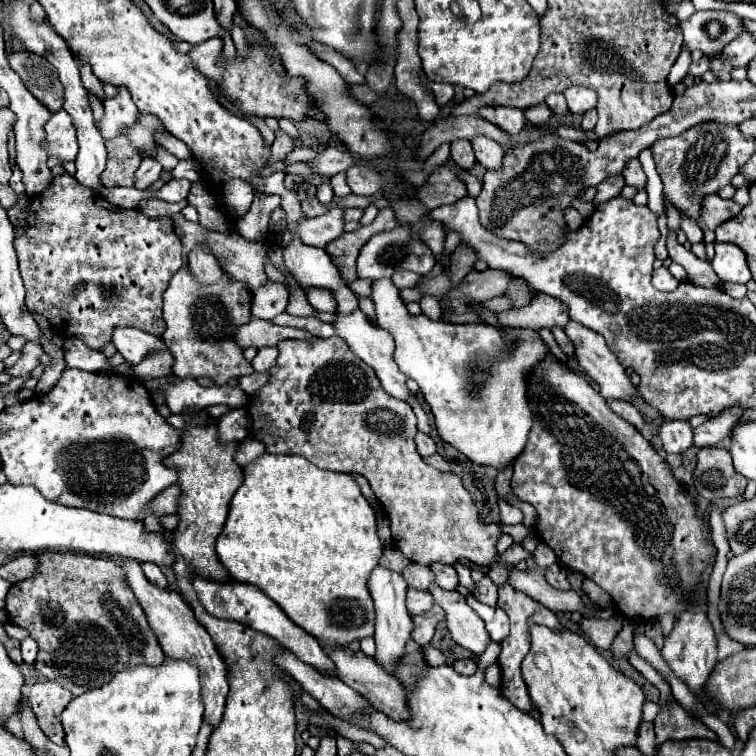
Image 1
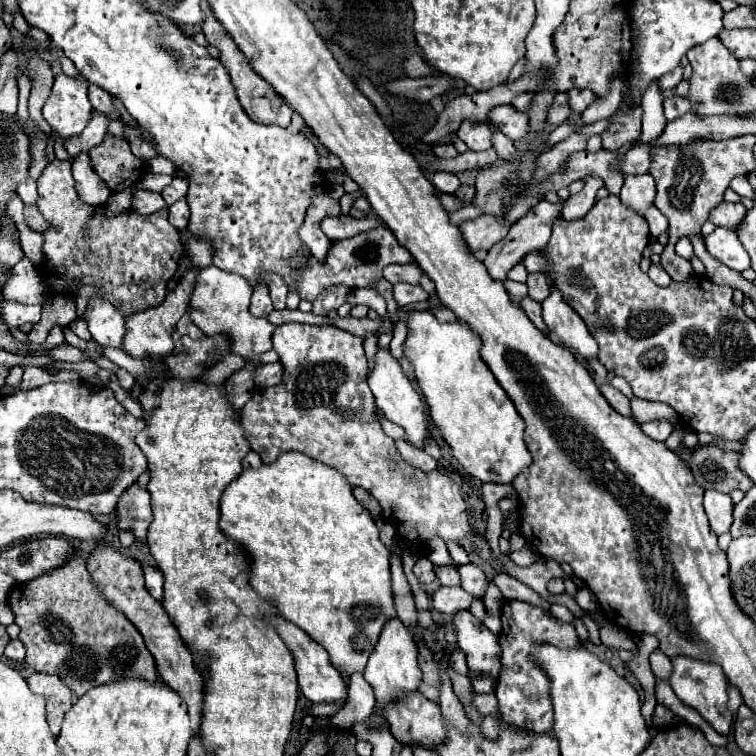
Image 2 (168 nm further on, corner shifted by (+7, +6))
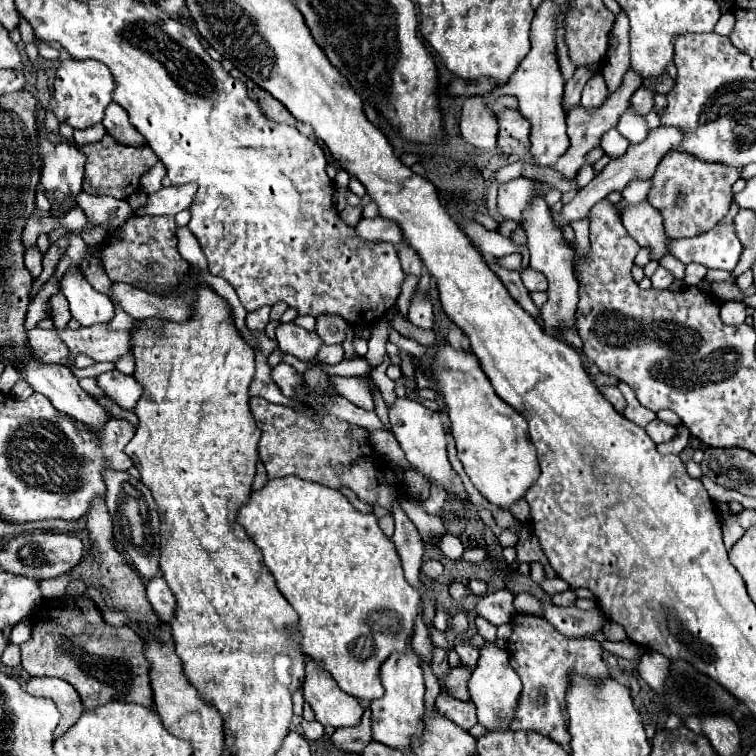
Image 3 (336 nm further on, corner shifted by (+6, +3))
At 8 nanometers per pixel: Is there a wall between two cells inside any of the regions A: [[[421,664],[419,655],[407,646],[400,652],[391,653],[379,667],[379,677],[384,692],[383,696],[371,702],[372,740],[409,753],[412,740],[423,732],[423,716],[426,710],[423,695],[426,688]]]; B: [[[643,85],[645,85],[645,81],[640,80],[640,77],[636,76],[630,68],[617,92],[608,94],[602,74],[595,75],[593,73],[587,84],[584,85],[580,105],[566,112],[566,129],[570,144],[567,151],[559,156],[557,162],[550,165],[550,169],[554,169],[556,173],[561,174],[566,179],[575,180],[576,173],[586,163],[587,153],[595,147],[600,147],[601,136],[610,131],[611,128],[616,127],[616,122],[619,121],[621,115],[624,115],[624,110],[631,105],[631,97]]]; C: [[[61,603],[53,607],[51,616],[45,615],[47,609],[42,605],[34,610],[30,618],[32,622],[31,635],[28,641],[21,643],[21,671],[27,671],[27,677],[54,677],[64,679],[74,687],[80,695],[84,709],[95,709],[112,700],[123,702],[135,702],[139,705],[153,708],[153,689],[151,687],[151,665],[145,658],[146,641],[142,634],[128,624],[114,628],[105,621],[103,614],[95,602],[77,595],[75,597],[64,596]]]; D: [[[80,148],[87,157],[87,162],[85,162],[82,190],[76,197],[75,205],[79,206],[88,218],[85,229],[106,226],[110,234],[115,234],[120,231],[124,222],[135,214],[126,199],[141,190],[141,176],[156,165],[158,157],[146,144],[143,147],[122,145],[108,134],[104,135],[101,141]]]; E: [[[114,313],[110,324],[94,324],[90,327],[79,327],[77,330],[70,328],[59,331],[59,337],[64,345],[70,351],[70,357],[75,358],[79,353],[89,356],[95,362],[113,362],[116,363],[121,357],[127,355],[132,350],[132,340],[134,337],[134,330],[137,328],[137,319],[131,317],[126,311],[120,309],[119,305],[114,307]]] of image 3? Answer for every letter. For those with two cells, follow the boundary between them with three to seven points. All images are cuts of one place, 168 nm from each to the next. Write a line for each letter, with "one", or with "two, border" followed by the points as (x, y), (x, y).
A: one
B: two, border (608, 94), (604, 101), (596, 108), (587, 109), (580, 104)
C: one
D: two, border (81, 190), (95, 194), (106, 194), (125, 200)
E: one

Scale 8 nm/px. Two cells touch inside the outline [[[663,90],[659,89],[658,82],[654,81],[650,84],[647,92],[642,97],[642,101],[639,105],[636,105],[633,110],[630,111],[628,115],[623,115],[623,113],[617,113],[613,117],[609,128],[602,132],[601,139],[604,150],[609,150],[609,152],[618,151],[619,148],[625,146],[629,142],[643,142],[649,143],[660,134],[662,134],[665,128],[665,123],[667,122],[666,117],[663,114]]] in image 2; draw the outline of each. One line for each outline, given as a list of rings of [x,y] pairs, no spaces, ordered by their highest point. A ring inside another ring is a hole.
[[[658,82],[650,84],[640,103],[643,114],[641,121],[640,142],[649,143],[662,134],[667,122],[663,114],[663,90],[659,89]]]
[[[640,104],[636,105],[628,115],[618,112],[609,128],[601,134],[603,149],[609,152],[618,151],[629,142],[640,141],[642,114]]]

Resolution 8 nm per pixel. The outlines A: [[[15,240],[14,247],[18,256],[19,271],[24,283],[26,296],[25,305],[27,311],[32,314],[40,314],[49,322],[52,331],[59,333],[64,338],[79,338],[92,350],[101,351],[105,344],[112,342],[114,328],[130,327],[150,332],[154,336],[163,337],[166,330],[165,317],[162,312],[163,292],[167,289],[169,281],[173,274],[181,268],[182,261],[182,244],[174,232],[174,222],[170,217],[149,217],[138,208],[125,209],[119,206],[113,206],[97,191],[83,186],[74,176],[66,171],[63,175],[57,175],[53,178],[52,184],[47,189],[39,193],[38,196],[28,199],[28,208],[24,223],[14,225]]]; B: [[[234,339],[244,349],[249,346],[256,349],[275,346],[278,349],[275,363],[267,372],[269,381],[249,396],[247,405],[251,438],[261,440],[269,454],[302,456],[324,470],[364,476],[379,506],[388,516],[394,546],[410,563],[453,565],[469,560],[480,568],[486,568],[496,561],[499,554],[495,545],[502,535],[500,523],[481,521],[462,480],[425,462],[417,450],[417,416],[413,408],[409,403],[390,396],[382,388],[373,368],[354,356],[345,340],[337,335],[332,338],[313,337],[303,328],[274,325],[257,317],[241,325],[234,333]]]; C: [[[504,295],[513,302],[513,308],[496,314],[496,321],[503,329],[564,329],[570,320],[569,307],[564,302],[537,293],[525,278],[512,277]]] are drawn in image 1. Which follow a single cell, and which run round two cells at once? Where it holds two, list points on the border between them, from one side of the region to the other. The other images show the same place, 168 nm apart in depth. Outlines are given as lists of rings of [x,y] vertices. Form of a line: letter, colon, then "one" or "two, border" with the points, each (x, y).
A: one
B: two, border (314, 337), (281, 339), (276, 344), (276, 347)
C: two, border (538, 294), (525, 306), (512, 309)

